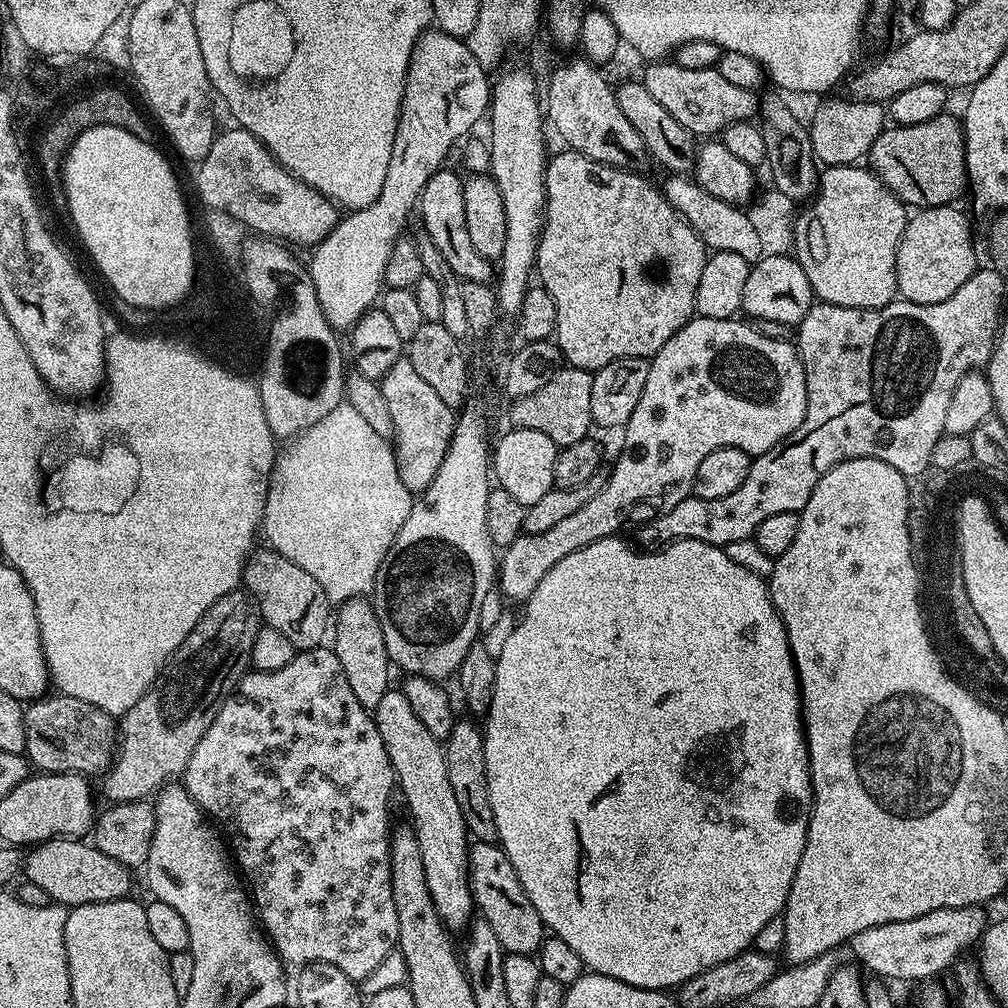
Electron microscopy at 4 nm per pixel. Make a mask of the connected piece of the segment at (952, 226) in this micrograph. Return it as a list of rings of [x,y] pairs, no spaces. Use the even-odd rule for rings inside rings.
[[[959,207],[922,208],[909,215],[908,225],[900,239],[896,251],[896,291],[909,304],[937,304],[946,302],[950,294],[962,286],[978,267],[976,261],[976,244],[972,241],[972,224],[959,212]]]

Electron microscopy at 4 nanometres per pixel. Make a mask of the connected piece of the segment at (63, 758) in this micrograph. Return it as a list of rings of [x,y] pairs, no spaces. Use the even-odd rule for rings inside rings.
[[[45,694],[39,700],[33,700],[24,709],[24,725],[26,726],[26,746],[23,755],[33,769],[45,772],[75,772],[92,778],[92,775],[103,774],[112,764],[116,751],[118,735],[117,721],[109,712],[104,712],[90,702],[82,702],[77,696],[63,694]]]

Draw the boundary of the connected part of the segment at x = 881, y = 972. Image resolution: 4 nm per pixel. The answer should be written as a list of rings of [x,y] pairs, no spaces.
[[[979,904],[930,910],[922,918],[910,918],[906,922],[886,922],[882,926],[870,926],[862,934],[854,934],[850,949],[865,969],[869,968],[876,978],[892,980],[920,980],[928,982],[943,968],[949,969],[960,957],[965,955],[970,944],[975,945],[984,935],[985,909]]]

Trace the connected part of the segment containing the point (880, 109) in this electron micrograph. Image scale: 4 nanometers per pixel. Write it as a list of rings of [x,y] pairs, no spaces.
[[[843,99],[822,101],[812,116],[812,124],[810,120],[807,125],[812,153],[824,166],[854,164],[863,161],[874,146],[878,134],[886,127],[886,108],[883,103],[875,104],[869,100]]]

